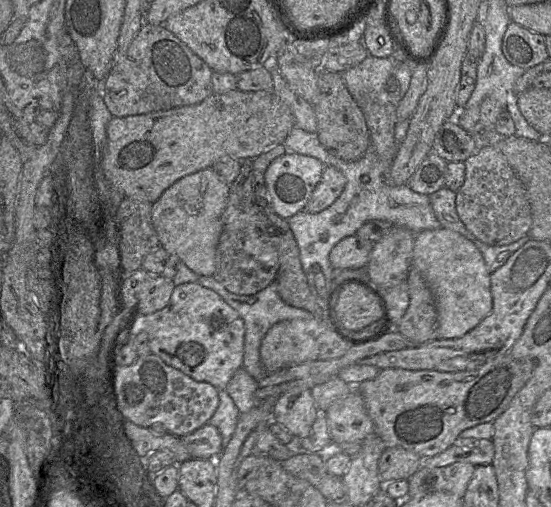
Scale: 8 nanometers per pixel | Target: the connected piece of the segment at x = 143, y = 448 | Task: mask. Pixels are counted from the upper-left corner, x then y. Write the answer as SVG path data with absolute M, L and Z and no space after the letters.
M125 419L123 428L132 447L141 458L147 458L156 450L169 450L173 454L175 464L191 459L180 437L168 432L164 435L155 435L148 427L138 426Z

